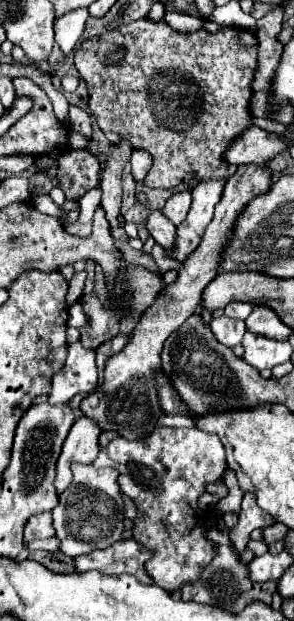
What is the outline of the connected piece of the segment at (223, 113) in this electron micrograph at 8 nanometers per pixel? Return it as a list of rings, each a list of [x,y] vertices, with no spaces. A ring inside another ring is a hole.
[[[139,19],[85,39],[81,47],[75,49],[75,67],[87,83],[91,95],[89,107],[107,139],[113,145],[125,139],[131,149],[143,149],[153,157],[153,165],[143,179],[147,187],[173,189],[189,173],[195,173],[197,179],[227,179],[237,169],[225,163],[223,153],[233,139],[253,125],[249,113],[251,81],[257,67],[257,37],[253,33],[237,27],[223,27],[217,35],[211,35],[205,29],[183,35],[171,29],[165,19],[157,23]],[[115,51],[123,51],[123,59],[119,63],[107,63],[107,57]]]

